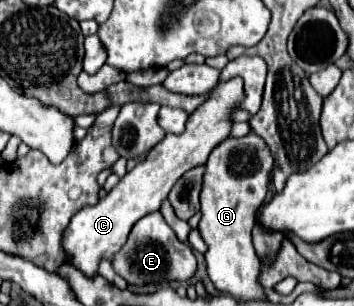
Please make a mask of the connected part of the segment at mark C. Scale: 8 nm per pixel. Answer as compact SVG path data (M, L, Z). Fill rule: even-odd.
M240 77L220 83L214 89L212 97L188 117L186 129L180 135L166 135L156 147L152 147L152 151L148 151L146 159L142 159L114 185L114 189L104 199L100 199L96 205L80 209L72 217L62 237L62 251L66 253L66 263L74 265L86 277L96 277L102 259L112 263L114 255L126 243L134 223L144 215L158 211L174 183L188 169L206 163L210 151L230 135L230 113L238 107L242 99L244 89Z

